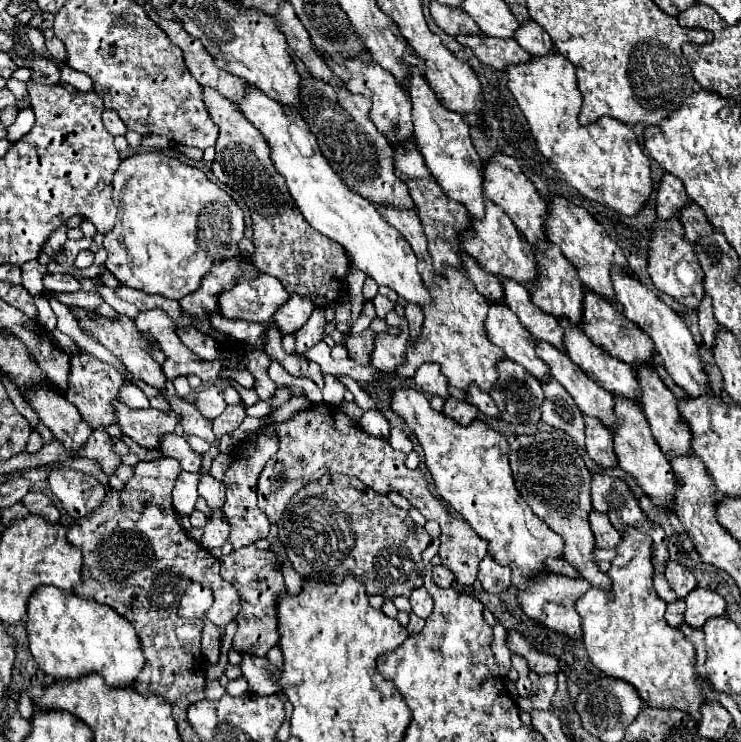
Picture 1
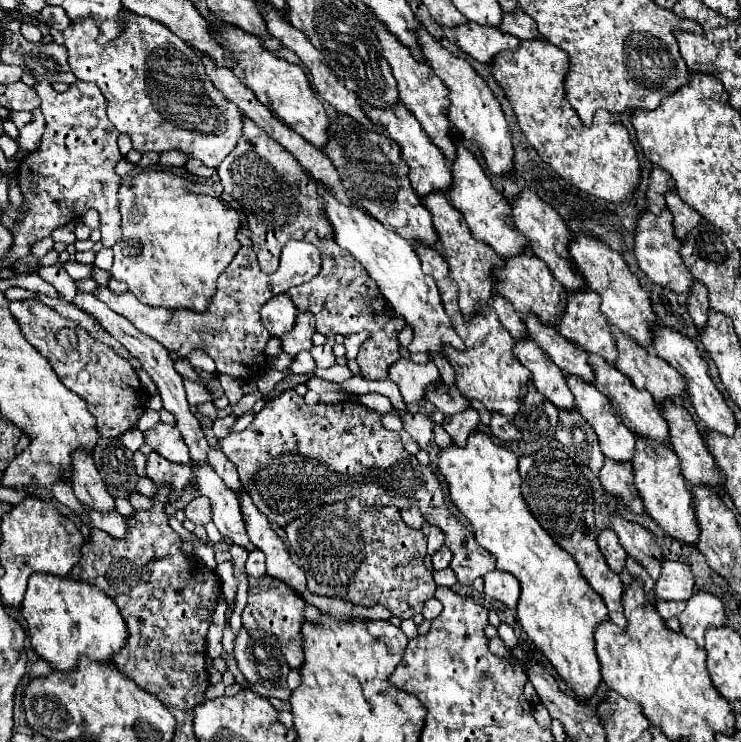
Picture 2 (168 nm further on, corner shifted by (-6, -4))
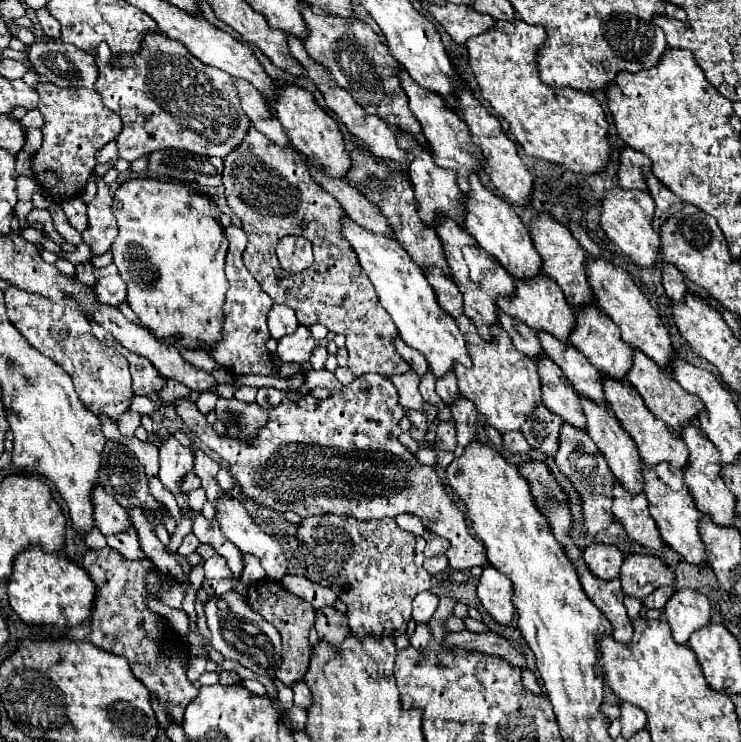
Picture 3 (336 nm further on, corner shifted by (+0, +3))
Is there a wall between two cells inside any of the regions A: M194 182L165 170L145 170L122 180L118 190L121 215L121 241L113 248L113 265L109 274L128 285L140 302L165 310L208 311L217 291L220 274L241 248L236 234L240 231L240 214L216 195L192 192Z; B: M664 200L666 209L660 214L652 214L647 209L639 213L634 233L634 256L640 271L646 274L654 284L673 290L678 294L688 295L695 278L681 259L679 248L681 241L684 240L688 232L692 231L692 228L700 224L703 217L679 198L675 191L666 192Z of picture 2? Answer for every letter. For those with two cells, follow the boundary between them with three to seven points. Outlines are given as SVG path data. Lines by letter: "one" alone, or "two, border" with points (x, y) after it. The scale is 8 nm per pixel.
A: one
B: two, border (666, 208), (672, 216), (672, 231), (680, 241)

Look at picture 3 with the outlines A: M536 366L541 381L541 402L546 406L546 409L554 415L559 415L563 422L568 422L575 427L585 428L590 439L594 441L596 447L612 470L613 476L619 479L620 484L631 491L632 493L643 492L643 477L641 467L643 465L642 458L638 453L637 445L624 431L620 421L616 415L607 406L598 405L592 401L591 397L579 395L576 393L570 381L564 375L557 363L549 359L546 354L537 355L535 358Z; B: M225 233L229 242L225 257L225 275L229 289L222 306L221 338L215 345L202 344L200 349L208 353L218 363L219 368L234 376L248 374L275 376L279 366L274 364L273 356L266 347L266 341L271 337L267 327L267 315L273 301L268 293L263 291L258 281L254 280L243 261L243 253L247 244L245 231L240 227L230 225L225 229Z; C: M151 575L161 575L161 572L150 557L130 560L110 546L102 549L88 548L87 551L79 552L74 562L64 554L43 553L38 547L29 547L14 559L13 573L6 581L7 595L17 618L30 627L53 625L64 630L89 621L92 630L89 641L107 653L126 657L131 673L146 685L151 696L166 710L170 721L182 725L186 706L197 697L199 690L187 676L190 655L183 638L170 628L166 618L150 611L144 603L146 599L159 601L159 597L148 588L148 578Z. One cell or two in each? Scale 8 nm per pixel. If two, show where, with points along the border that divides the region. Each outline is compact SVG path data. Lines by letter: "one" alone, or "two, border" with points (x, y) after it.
A: two, border (579, 395), (579, 404), (586, 420), (584, 423), (585, 427)
B: one
C: two, border (74, 563), (77, 563), (86, 571), (97, 587), (97, 597), (89, 620)

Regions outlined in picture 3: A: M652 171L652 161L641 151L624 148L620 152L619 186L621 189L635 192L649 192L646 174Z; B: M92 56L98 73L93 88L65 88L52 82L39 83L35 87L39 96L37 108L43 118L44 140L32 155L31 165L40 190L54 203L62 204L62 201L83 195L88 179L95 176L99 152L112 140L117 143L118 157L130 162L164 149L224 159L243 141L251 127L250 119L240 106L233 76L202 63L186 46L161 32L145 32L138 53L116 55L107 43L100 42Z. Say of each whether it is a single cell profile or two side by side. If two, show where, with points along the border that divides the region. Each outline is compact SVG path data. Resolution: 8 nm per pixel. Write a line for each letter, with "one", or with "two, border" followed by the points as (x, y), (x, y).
A: one
B: two, border (92, 88), (97, 92), (103, 104), (110, 108), (121, 120), (121, 128), (115, 140)

